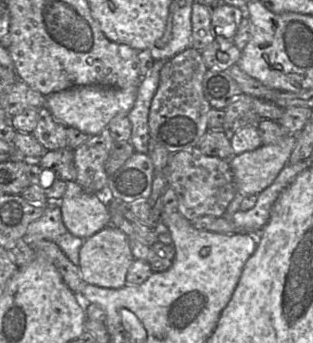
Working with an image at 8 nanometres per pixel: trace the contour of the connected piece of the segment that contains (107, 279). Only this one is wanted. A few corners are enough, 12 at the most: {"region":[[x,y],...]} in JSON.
{"region":[[111,224],[84,240],[86,284],[126,285],[135,260],[129,236]]}

